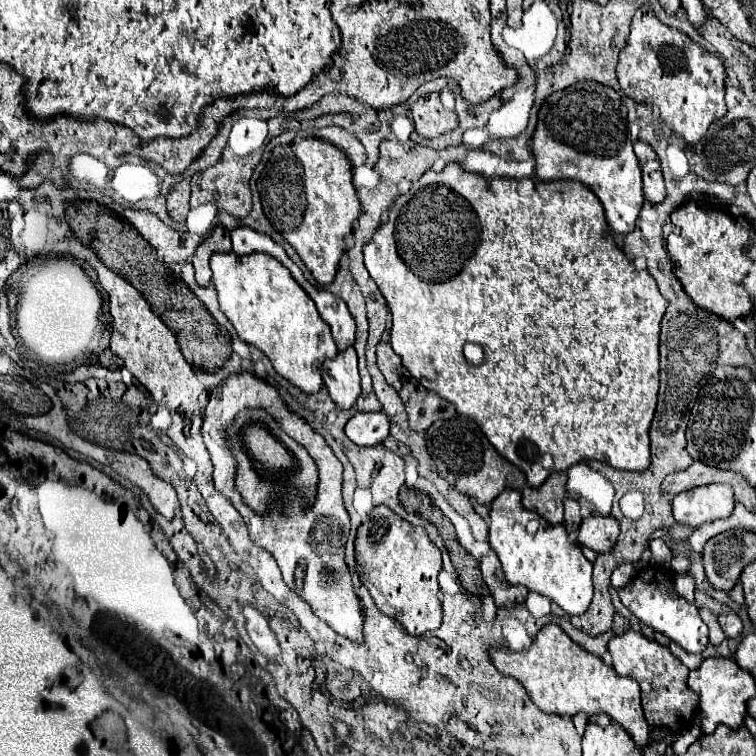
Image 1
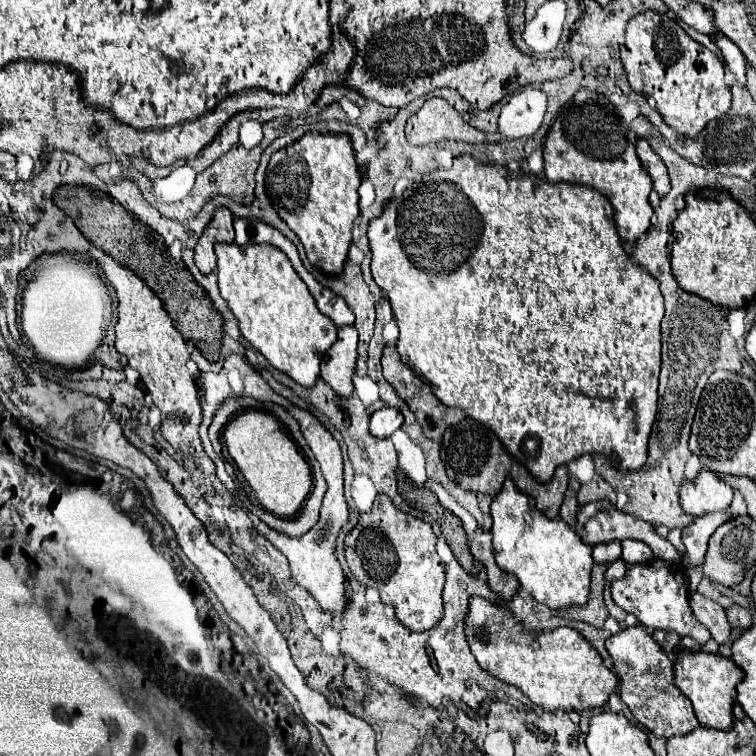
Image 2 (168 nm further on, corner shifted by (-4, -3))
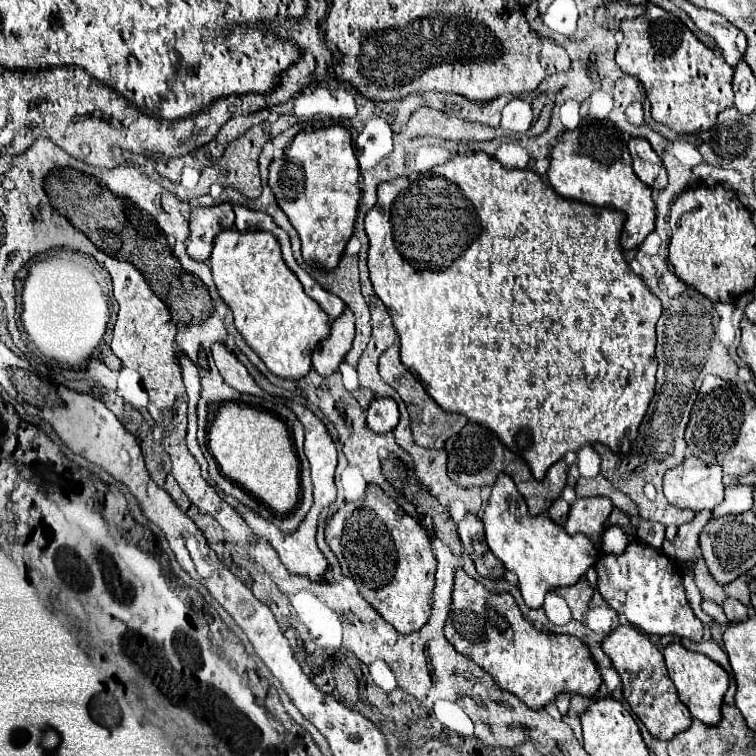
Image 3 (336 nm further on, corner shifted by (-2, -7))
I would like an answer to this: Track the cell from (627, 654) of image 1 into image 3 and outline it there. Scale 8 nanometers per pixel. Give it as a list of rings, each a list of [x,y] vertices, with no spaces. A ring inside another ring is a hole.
[[[618,625],[602,641],[602,651],[612,659],[612,665],[622,679],[624,697],[630,709],[644,723],[644,727],[650,731],[652,737],[660,741],[670,741],[674,735],[686,731],[686,727],[692,721],[692,715],[688,707],[678,699],[678,691],[666,673],[662,653],[654,647],[648,635],[640,633],[632,625]]]

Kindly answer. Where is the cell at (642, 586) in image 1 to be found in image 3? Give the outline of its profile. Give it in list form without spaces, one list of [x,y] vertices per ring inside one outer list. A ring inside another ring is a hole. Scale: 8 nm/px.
[[[628,541],[622,555],[598,555],[598,591],[604,601],[646,635],[680,635],[702,641],[702,621],[694,615],[682,585],[682,567],[660,549],[642,541]]]

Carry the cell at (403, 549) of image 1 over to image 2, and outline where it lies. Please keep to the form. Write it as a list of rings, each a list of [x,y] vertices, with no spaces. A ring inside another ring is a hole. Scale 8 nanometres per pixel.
[[[378,495],[370,513],[362,513],[360,527],[346,537],[346,561],[364,587],[376,587],[384,605],[396,609],[396,619],[414,633],[434,629],[444,613],[444,563],[436,553],[432,525],[398,511],[390,497]]]

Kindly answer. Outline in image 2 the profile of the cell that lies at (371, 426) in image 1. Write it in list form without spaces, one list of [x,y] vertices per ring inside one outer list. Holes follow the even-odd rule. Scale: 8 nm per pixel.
[[[384,407],[376,413],[372,413],[372,417],[370,417],[370,435],[378,437],[378,439],[390,437],[402,425],[402,421],[404,421],[404,417],[398,409]]]

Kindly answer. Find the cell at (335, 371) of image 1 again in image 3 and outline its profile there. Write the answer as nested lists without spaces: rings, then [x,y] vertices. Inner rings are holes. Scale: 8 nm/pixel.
[[[346,307],[344,313],[330,323],[330,333],[322,339],[312,353],[312,367],[320,375],[332,375],[338,371],[338,363],[344,361],[354,339],[354,315]]]

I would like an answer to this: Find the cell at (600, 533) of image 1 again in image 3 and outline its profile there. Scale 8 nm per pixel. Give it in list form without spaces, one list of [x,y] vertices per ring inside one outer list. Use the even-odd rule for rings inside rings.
[[[578,497],[568,513],[566,519],[566,533],[584,533],[588,537],[602,533],[602,527],[612,513],[614,505],[608,497]]]

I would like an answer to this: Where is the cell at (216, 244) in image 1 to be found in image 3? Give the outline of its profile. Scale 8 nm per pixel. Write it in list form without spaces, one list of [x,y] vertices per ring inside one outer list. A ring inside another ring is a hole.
[[[230,203],[194,207],[190,213],[190,239],[186,243],[188,255],[196,261],[208,261],[214,237],[228,227],[234,227],[234,211]]]

